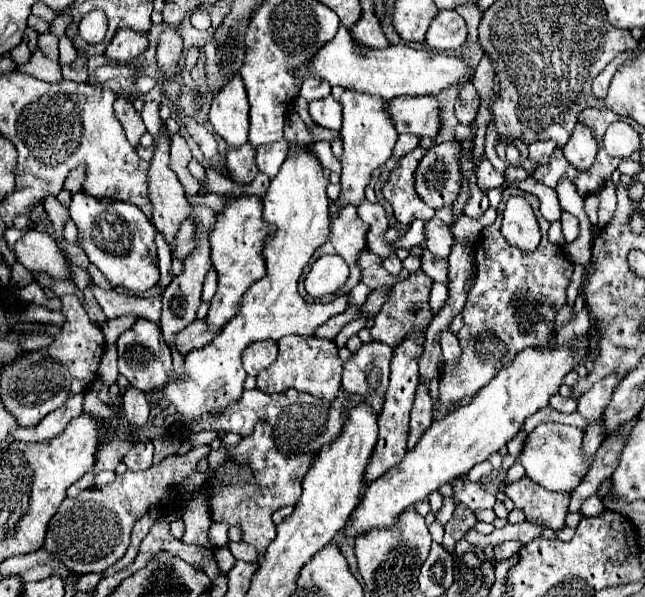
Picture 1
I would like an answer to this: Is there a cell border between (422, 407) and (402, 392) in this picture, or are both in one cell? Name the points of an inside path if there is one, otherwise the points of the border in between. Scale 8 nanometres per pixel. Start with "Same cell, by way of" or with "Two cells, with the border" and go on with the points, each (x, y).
Two cells, with the border (408, 451), (407, 440), (410, 430), (410, 413), (416, 396), (416, 387), (418, 387), (418, 385), (421, 384)

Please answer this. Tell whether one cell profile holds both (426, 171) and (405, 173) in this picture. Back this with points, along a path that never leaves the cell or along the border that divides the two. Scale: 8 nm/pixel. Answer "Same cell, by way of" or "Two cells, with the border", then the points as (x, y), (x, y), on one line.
Two cells, with the border (426, 151), (415, 172), (415, 190), (421, 197), (421, 200), (436, 211)

